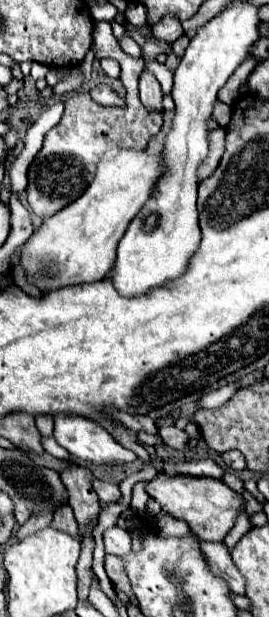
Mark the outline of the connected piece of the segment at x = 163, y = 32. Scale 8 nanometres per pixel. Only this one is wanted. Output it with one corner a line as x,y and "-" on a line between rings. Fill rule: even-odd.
165,16
165,18
161,18
157,24
151,26
151,32
153,32
155,38
167,40
167,42
175,42
177,38
183,36
181,22
179,22
179,18
175,18
175,16

